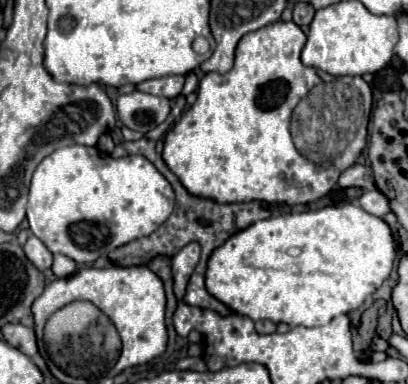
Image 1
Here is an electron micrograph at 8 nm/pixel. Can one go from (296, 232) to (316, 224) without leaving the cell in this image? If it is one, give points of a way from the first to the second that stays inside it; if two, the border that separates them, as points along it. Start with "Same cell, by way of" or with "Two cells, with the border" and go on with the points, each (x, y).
Same cell, by way of (306, 226)

